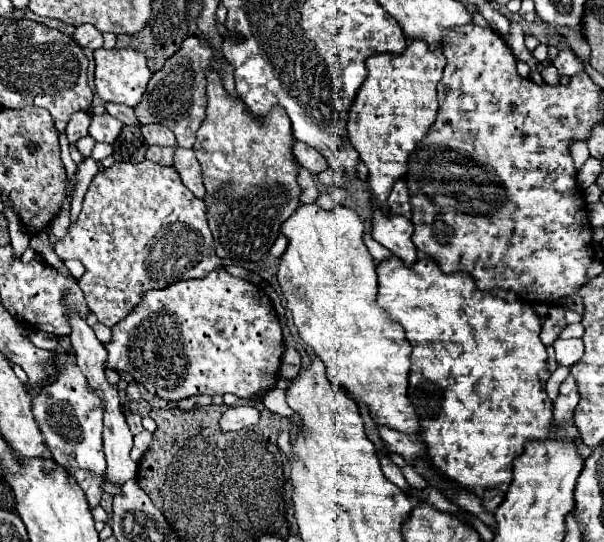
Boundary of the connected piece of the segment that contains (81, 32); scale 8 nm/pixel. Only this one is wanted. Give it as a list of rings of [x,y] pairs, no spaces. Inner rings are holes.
[[[85,23],[85,25],[77,25],[75,29],[73,29],[73,35],[71,35],[73,39],[75,39],[75,43],[77,45],[81,45],[81,47],[89,47],[89,49],[99,49],[99,47],[103,47],[103,35],[101,35],[101,31],[97,31],[93,25],[89,25],[89,23]]]

